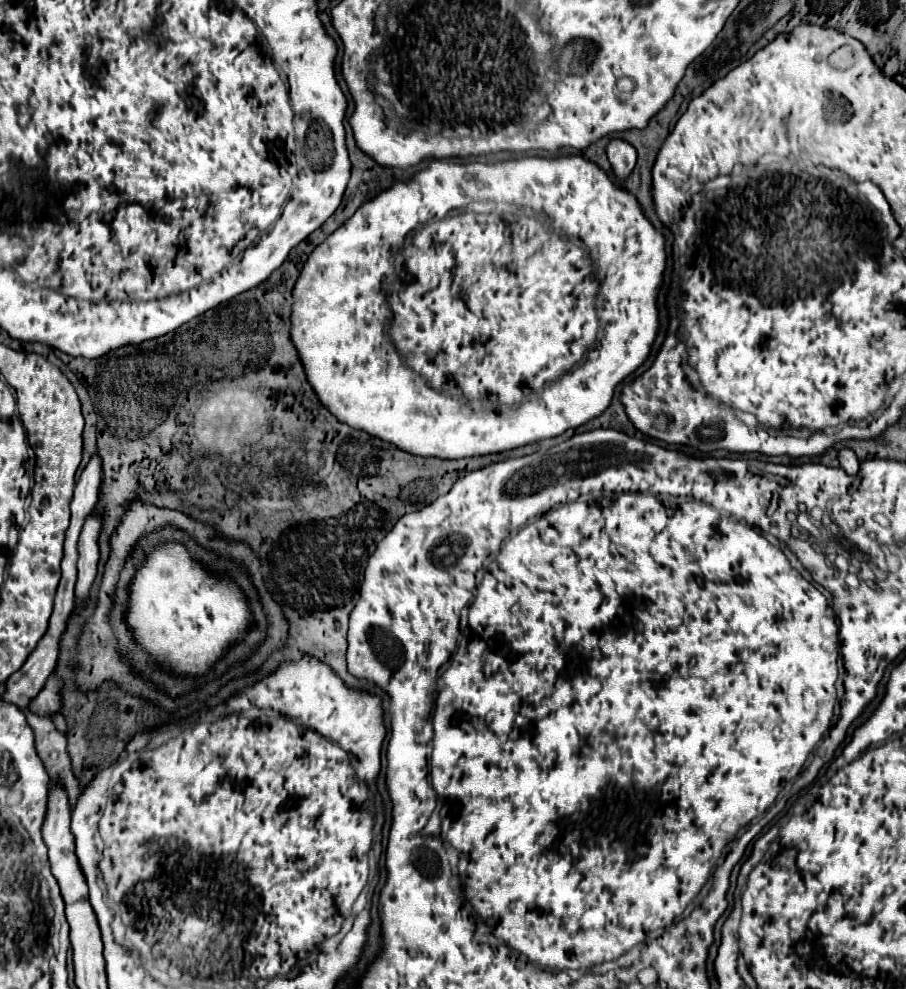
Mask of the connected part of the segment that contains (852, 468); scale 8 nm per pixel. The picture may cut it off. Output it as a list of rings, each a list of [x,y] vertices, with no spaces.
[[[840,450],[838,460],[840,460],[840,466],[842,466],[848,474],[858,474],[860,462],[858,462],[858,458],[856,458],[856,454],[854,454],[852,450]]]

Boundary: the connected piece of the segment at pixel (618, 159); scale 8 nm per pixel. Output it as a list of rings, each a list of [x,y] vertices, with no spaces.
[[[612,140],[606,148],[606,154],[608,154],[608,160],[612,164],[614,176],[620,180],[626,180],[634,170],[636,150],[624,140]]]

